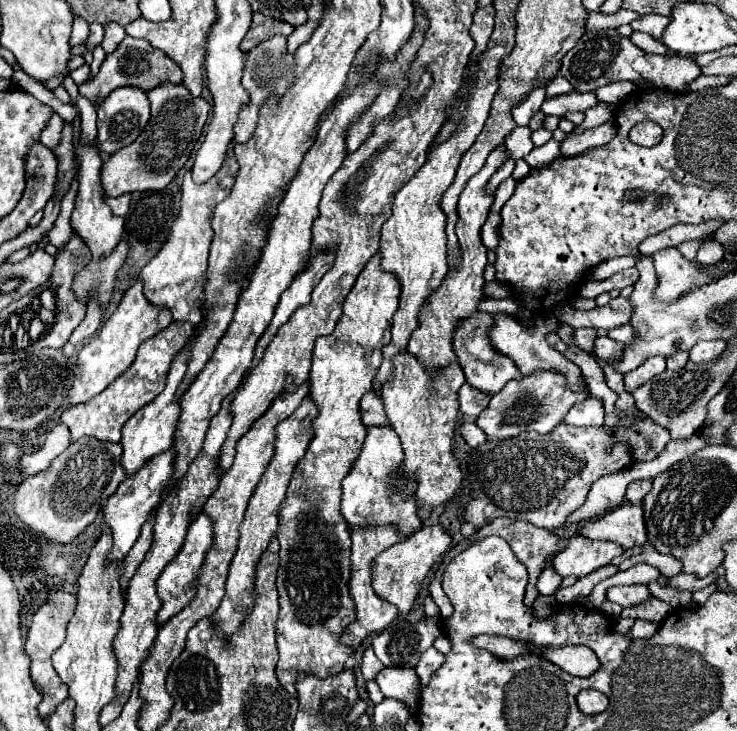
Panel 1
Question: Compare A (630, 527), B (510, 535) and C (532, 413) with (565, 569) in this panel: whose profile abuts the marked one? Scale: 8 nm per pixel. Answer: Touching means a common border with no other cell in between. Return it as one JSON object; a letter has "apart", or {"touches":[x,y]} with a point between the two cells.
{"A":{"touches":[601,539]},"B":{"touches":[560,551]},"C":"apart"}

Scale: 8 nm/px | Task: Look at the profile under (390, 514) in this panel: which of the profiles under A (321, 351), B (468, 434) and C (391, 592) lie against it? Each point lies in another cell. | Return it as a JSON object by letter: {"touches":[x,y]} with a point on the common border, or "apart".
{"A":{"touches":[344,478]},"B":"apart","C":{"touches":[414,533]}}

